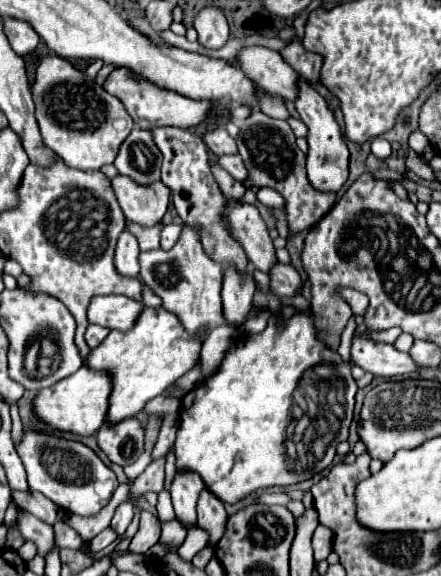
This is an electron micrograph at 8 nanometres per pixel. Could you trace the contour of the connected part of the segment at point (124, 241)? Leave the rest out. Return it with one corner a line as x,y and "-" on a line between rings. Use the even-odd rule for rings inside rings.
123,231
117,249
115,249
115,269
123,277
137,277
137,259
139,257
139,245
133,241
133,235
129,231

